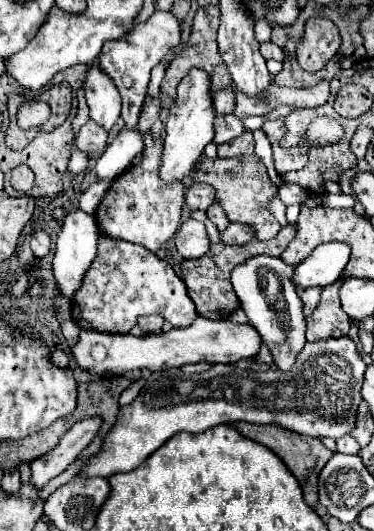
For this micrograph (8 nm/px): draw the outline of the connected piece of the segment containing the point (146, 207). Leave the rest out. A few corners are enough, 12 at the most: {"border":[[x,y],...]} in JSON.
{"border":[[145,133],[95,213],[99,231],[159,251],[185,189],[159,179],[163,139]]}

